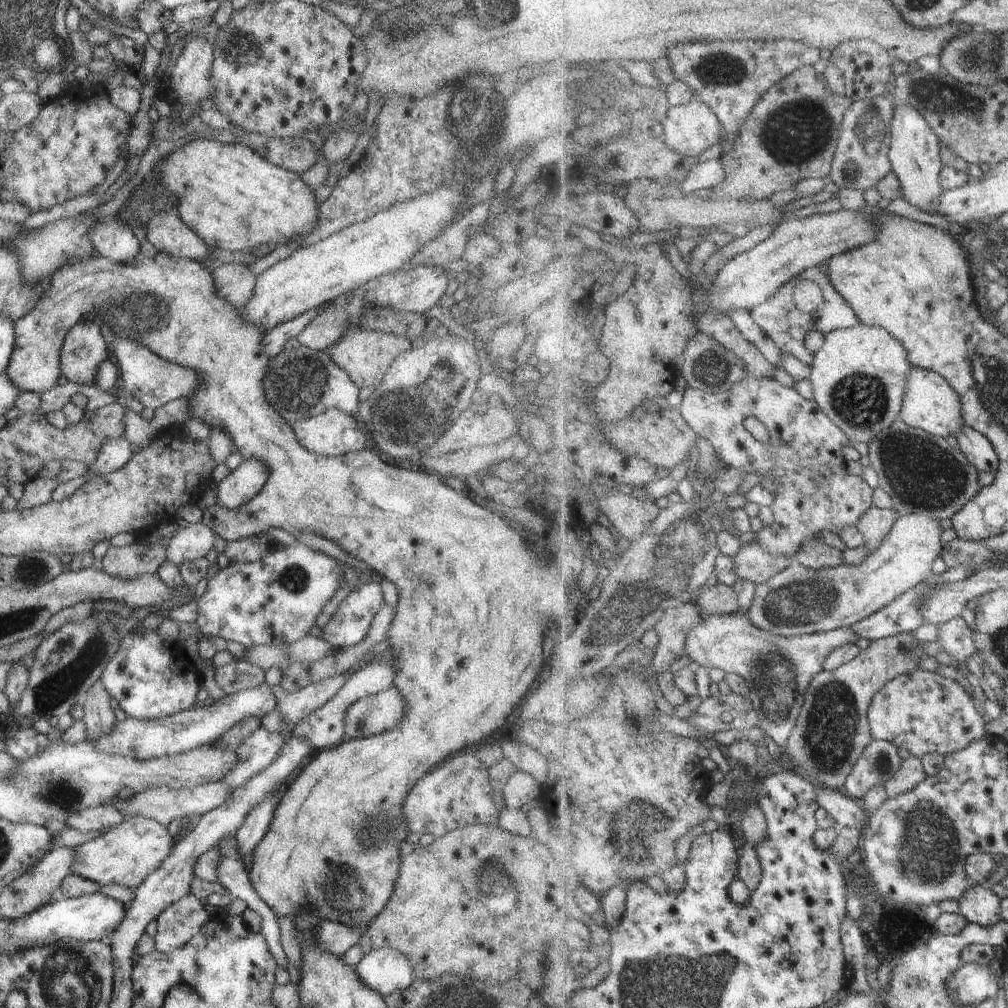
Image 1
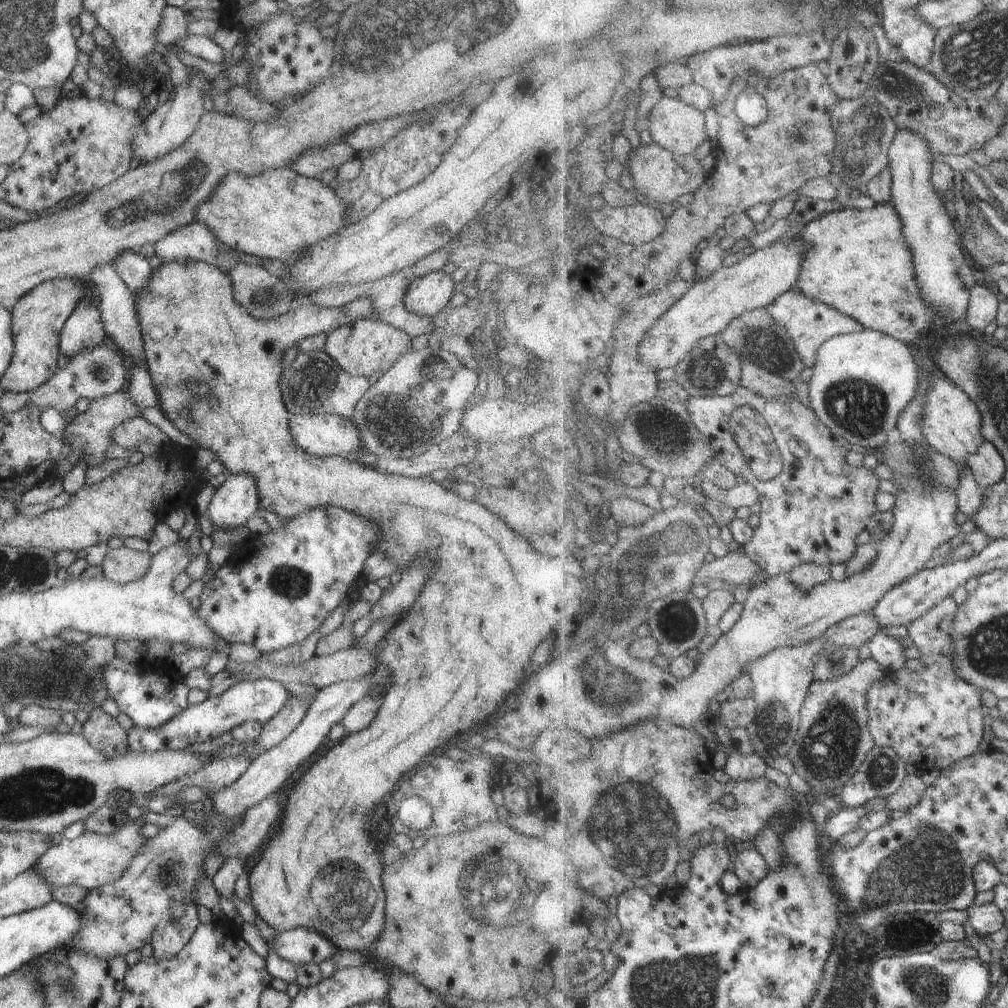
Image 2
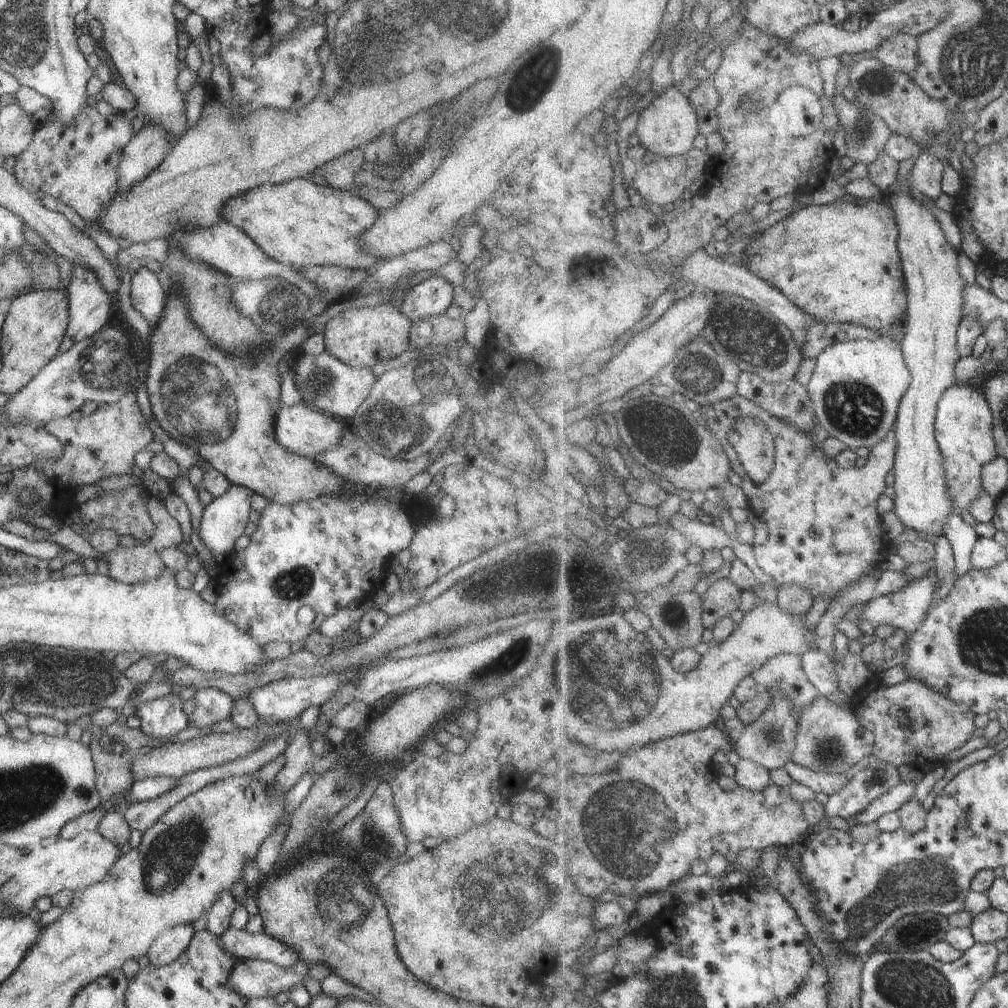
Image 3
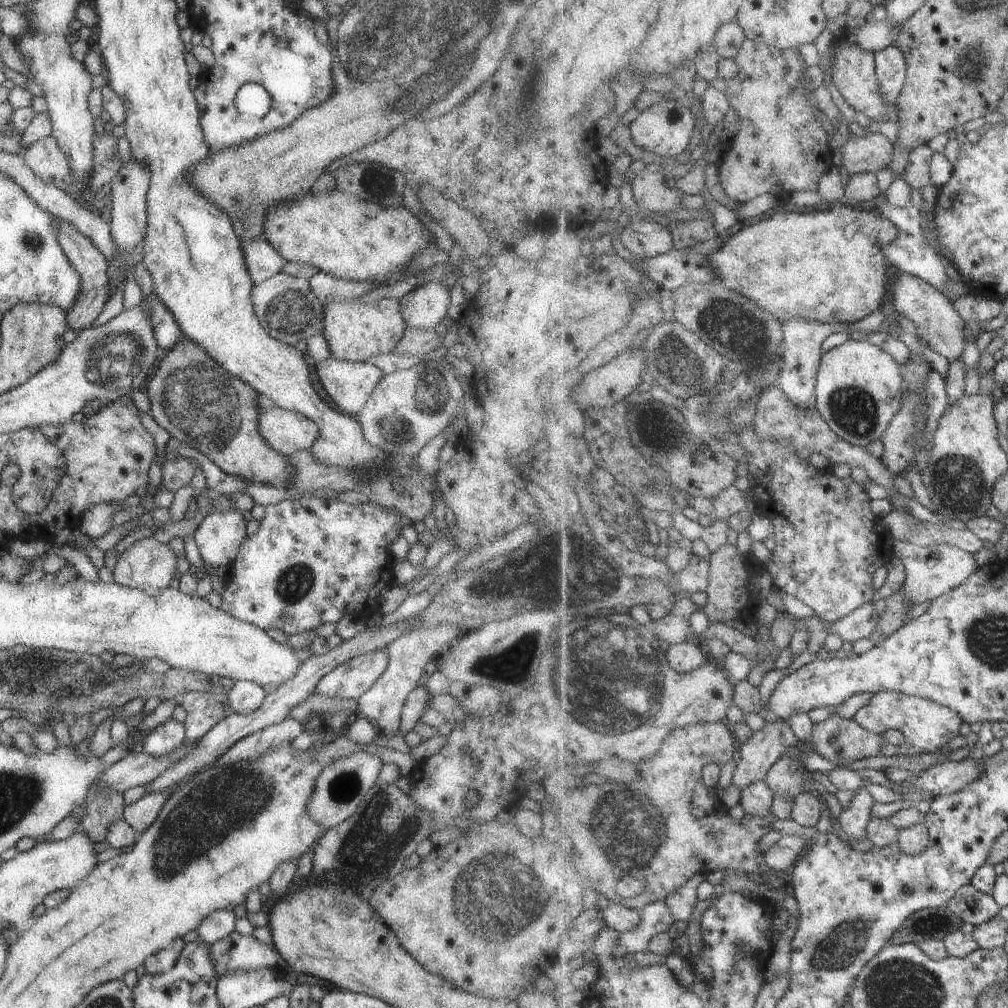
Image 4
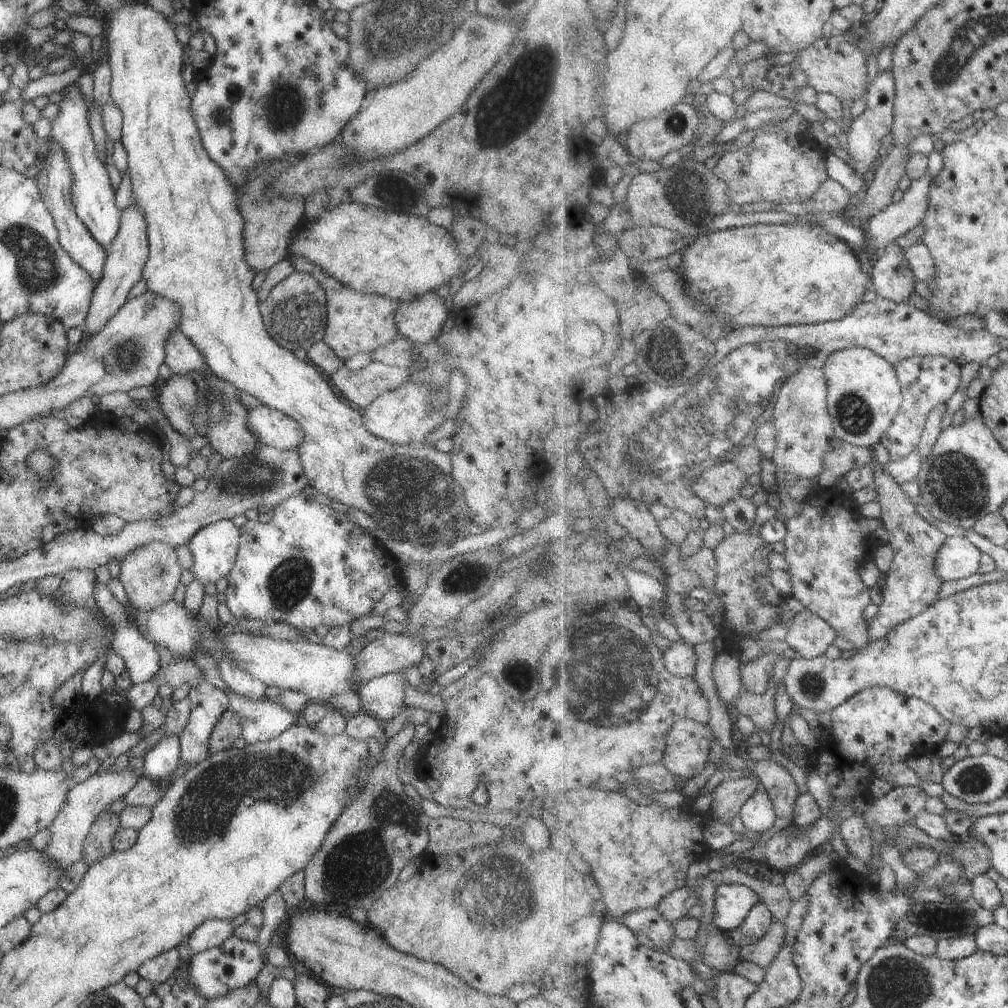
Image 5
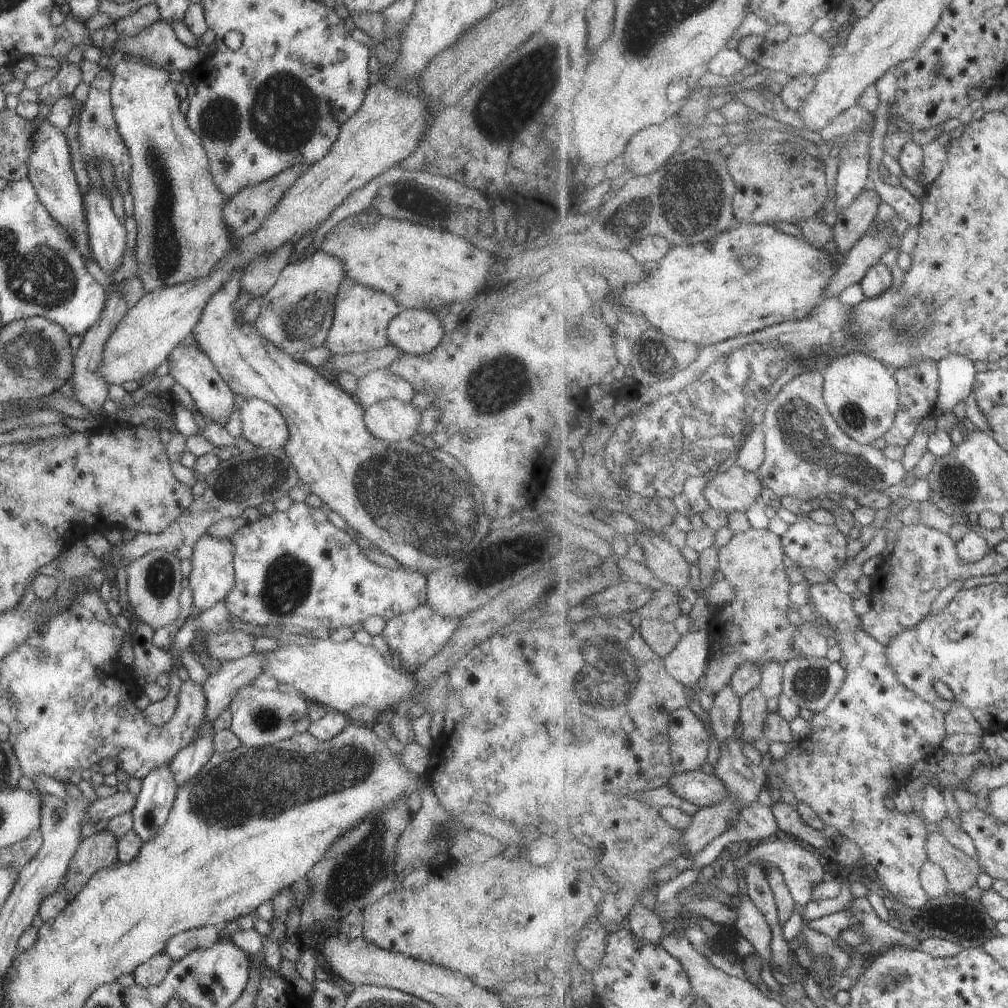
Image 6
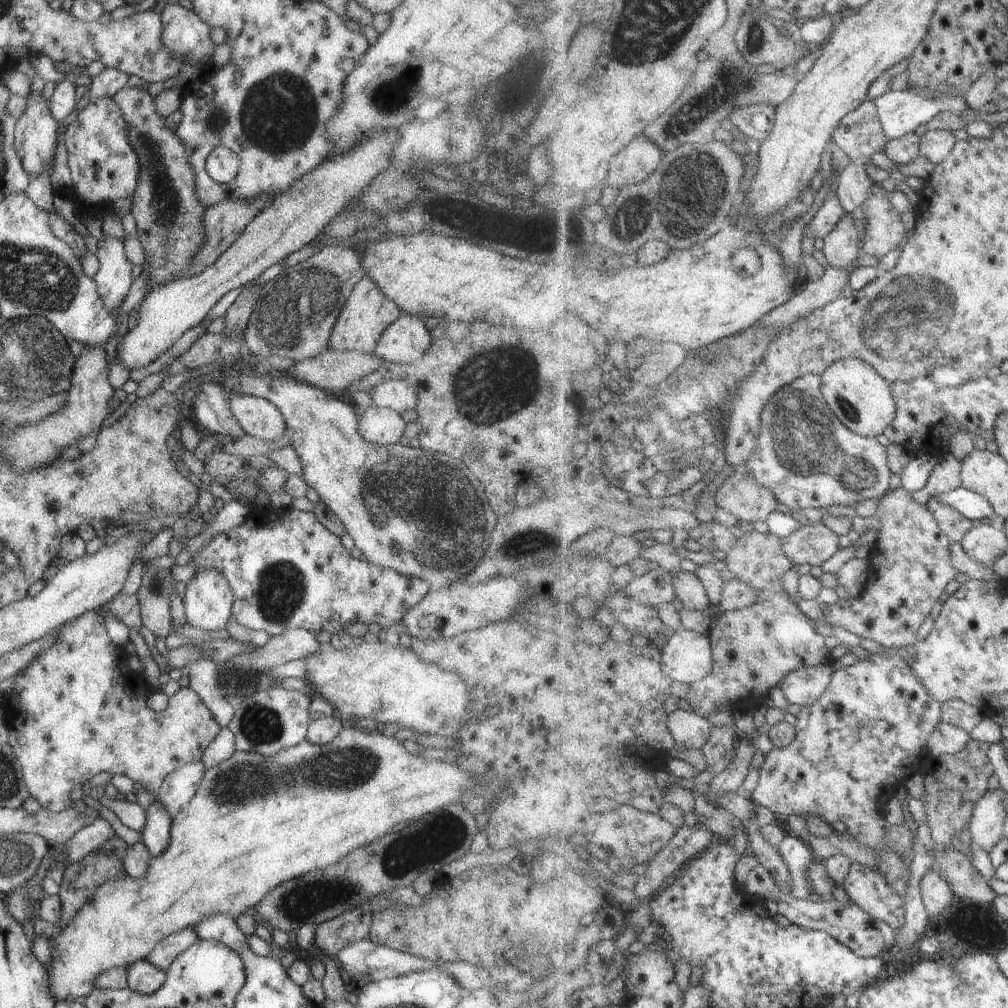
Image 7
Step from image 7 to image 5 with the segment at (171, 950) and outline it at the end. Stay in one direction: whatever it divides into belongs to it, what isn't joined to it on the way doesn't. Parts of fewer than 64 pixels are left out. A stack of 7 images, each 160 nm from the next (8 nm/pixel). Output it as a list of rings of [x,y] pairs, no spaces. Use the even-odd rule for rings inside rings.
[[[208,920],[200,924],[184,941],[191,954],[219,946],[233,934],[230,921]]]

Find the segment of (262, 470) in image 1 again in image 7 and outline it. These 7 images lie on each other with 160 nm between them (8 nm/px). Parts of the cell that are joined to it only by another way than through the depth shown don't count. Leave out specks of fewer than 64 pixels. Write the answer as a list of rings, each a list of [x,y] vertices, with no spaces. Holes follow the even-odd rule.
[[[212,567],[197,569],[183,598],[187,623],[202,630],[225,628],[234,599],[233,588],[222,572]]]

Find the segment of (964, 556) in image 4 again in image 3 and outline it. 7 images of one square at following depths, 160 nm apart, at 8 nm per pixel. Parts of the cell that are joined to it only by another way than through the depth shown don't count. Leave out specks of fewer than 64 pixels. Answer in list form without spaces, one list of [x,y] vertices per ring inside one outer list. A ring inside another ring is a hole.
[[[937,568],[928,577],[911,580],[911,585],[895,595],[884,595],[870,601],[865,606],[857,623],[866,621],[877,626],[893,626],[904,629],[909,638],[912,638],[922,623],[926,620],[928,612],[932,610],[933,598],[937,587]]]

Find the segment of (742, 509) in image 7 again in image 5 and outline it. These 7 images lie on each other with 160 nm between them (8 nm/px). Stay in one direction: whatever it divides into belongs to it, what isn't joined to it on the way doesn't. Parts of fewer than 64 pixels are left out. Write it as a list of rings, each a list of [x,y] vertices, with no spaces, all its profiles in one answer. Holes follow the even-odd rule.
[[[720,460],[714,468],[706,469],[702,476],[691,482],[691,489],[708,505],[724,506],[740,498],[748,475],[735,461]]]

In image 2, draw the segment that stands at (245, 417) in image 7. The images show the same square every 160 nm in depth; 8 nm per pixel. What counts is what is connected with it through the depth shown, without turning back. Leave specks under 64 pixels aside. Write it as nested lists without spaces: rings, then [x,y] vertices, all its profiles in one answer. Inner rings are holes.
[[[295,414],[289,418],[294,442],[317,457],[341,456],[362,450],[360,432],[351,419],[338,415]]]

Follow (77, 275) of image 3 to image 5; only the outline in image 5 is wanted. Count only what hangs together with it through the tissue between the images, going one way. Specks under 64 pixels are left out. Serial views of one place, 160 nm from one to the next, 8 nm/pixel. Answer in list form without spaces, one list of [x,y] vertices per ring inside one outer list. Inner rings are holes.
[[[48,138],[48,152],[46,156],[37,156],[38,159],[38,174],[35,181],[47,210],[54,218],[56,229],[59,231],[59,242],[62,248],[68,252],[68,255],[76,264],[80,264],[86,272],[90,272],[94,284],[103,276],[103,267],[105,266],[107,252],[102,248],[96,240],[91,236],[88,228],[79,220],[76,215],[75,204],[72,197],[72,172],[70,172],[70,164],[66,160],[66,154],[62,150],[62,146],[58,144],[58,140]]]

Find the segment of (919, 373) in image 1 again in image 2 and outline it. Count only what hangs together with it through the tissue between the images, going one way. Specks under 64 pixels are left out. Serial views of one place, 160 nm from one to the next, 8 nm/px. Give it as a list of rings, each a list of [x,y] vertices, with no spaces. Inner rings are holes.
[[[933,376],[927,396],[925,418],[921,420],[920,426],[927,442],[955,460],[960,468],[969,465],[970,456],[980,451],[986,440],[982,430],[982,410],[961,385],[946,376]]]

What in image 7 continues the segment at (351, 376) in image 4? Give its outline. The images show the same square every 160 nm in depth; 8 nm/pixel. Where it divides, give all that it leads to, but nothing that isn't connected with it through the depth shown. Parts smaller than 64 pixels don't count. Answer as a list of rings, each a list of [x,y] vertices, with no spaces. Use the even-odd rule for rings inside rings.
[[[405,375],[400,379],[382,381],[374,385],[369,393],[376,407],[391,408],[399,413],[414,409],[417,403],[416,389]]]

